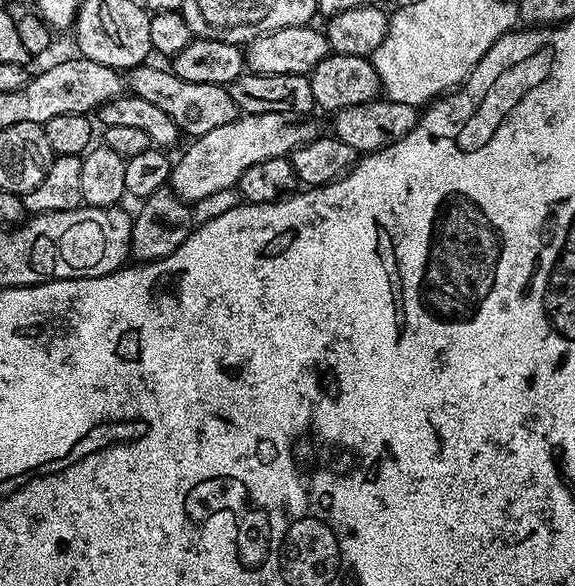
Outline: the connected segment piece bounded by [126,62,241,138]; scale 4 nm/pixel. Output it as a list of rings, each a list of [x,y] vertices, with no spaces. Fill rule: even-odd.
[[[145,62],[131,69],[126,76],[126,84],[131,95],[146,98],[146,102],[154,102],[158,110],[170,114],[170,118],[180,127],[181,133],[195,138],[215,130],[217,126],[226,126],[226,122],[234,122],[241,115],[240,107],[223,84],[207,84],[206,82],[186,82],[178,78],[167,67],[155,68],[152,62]]]

